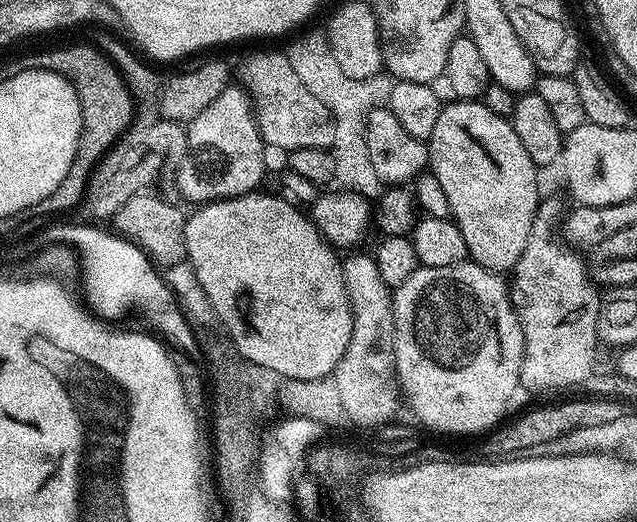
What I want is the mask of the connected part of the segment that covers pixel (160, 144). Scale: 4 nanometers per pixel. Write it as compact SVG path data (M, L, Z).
M157 110L146 111L143 115L141 112L91 171L80 211L90 218L87 220L110 221L128 197L155 194L169 203L181 204L183 197L178 192L176 176L185 156L186 127L161 118Z

